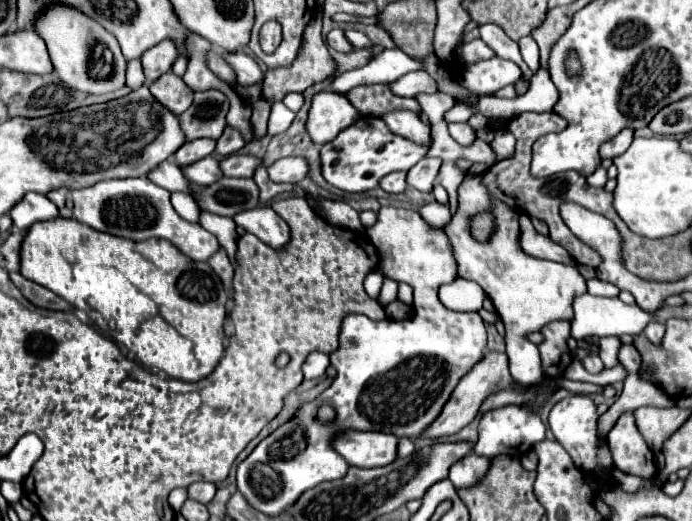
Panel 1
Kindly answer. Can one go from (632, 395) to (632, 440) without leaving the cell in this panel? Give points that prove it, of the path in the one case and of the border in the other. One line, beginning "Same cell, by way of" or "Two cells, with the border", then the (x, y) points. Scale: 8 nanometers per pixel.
Two cells, with the border (605, 440), (606, 435), (611, 431), (611, 428), (617, 423), (617, 420), (620, 418), (620, 415), (628, 411), (633, 412)

